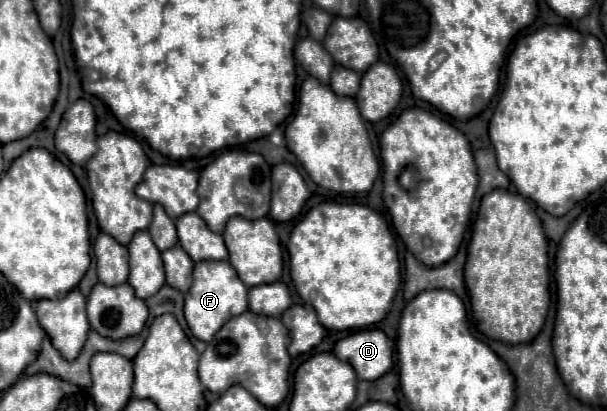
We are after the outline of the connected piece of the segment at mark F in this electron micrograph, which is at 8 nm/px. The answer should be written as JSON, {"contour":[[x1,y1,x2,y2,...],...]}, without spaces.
{"contour":[[201,261,193,269,193,285,185,293,185,319,191,333,209,343,225,321,247,311,247,287,237,277,229,261]]}

